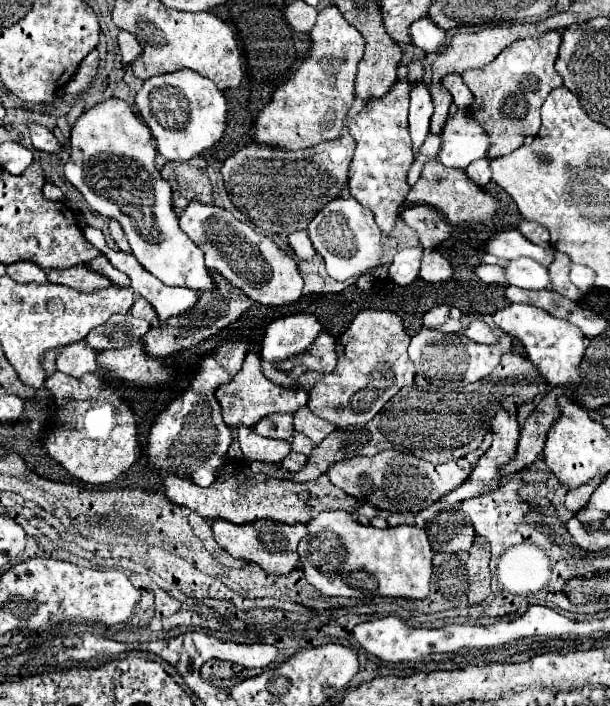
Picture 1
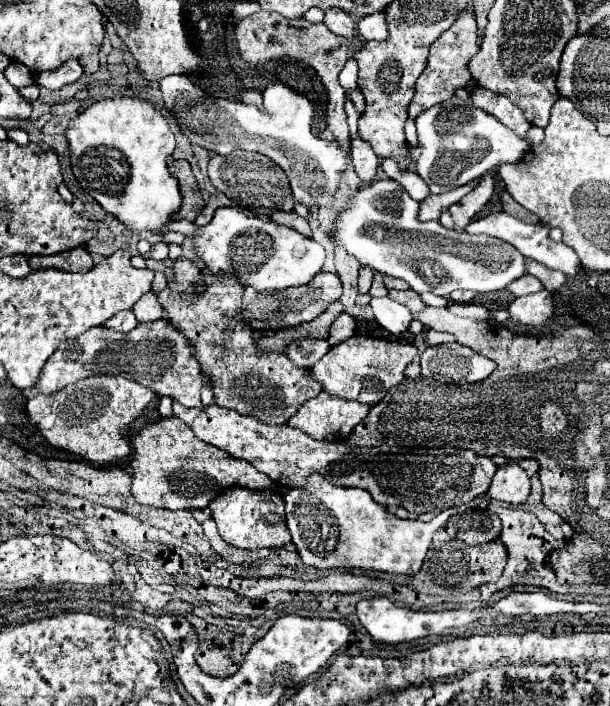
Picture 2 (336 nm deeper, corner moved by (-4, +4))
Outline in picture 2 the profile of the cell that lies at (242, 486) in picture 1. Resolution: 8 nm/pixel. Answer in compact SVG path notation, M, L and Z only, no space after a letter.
M164 418L142 428L132 438L132 446L132 496L138 504L166 510L206 508L214 498L232 486L242 486L256 492L264 490L262 474L252 464L240 458L232 458L228 452L196 438L192 428L178 418Z

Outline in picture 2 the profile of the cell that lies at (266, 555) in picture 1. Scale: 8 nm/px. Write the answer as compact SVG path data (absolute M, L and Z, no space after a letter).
M230 488L210 502L210 510L220 536L236 548L244 550L282 548L292 542L284 522L284 498L280 492L272 490L254 492L248 488Z

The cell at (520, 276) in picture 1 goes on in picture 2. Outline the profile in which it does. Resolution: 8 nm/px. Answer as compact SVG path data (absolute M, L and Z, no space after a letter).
M378 180L370 186L362 186L340 210L334 236L346 248L346 252L358 258L364 266L370 266L386 276L406 280L418 294L432 292L436 296L450 296L450 292L458 288L472 292L496 292L504 290L510 282L526 274L524 256L512 244L492 236L472 236L468 232L448 230L440 222L422 222L418 218L418 202L412 200L396 180Z

